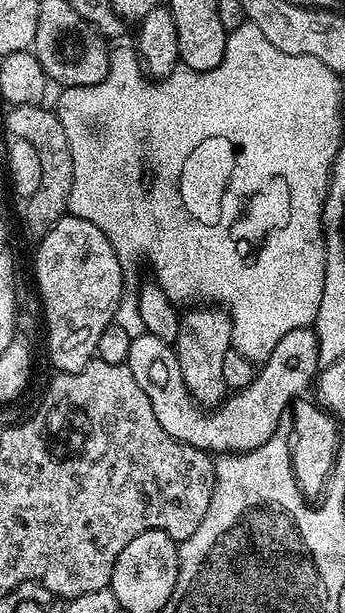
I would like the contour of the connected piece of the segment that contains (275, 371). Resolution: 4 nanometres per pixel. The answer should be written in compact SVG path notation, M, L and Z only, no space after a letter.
M311 327L293 329L289 333L285 333L285 337L281 337L281 341L277 341L277 345L271 351L271 355L267 358L266 363L262 364L262 366L258 368L254 381L243 391L234 392L234 394L226 400L225 408L227 407L227 415L211 415L215 413L208 413L204 410L200 404L195 402L195 398L193 398L187 391L185 377L181 377L181 365L177 365L177 357L175 356L174 346L170 343L166 343L165 341L161 341L161 337L153 337L152 335L148 335L146 333L134 336L131 340L131 344L129 345L129 357L127 358L126 364L127 368L133 373L133 378L137 381L137 385L141 385L142 391L145 392L145 397L149 397L149 405L153 405L153 413L157 416L157 421L161 424L161 429L165 429L165 433L169 433L169 437L173 437L182 443L188 443L190 447L196 447L197 449L201 449L202 451L206 451L208 453L238 453L241 451L255 451L261 445L268 443L275 433L280 430L281 425L279 425L279 422L282 421L283 414L285 414L286 411L288 414L289 408L292 404L294 404L296 398L302 396L304 392L306 392L303 391L306 387L308 390L308 388L314 384L315 377L321 370L321 364L319 362L319 339L316 337L314 330L312 330Z

